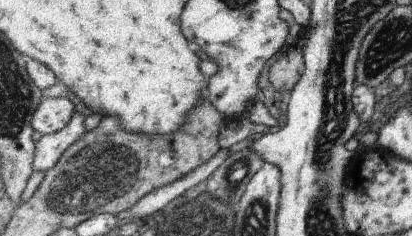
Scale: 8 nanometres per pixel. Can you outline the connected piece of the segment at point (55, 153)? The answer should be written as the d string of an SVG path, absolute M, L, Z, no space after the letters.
M75 113L69 125L58 133L42 135L37 142L37 154L33 160L33 168L37 172L51 170L61 157L81 136L85 136L85 119L81 113Z

